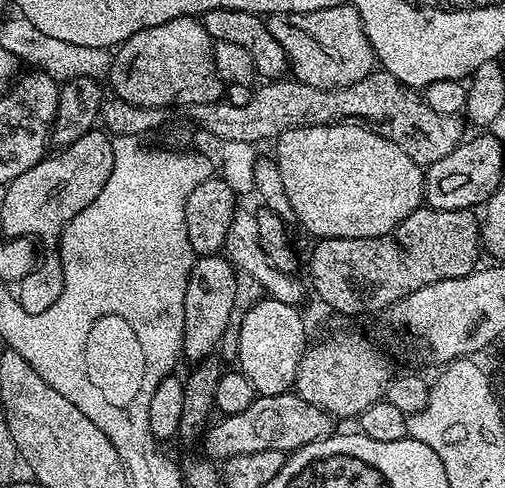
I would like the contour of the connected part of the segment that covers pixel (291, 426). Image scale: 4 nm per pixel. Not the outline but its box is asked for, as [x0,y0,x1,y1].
[201,391,333,462]

